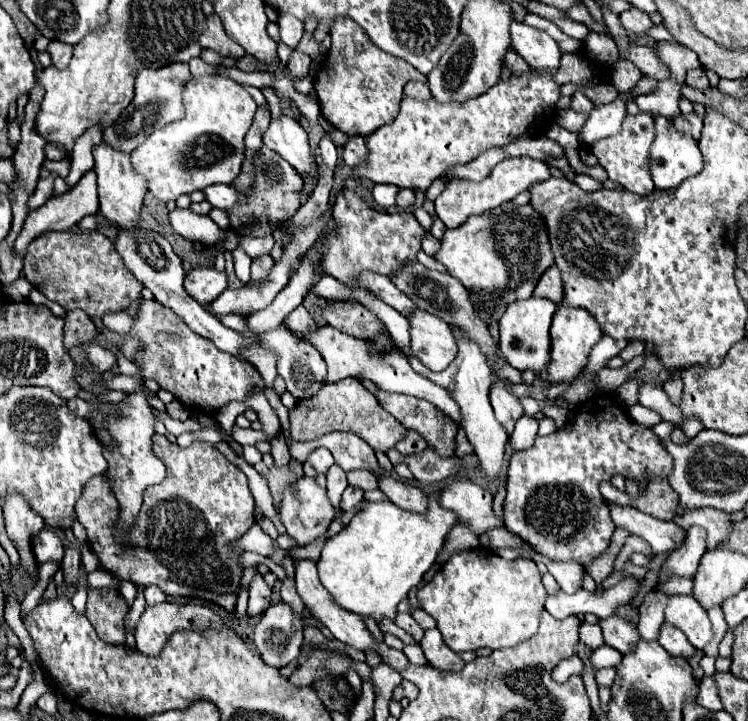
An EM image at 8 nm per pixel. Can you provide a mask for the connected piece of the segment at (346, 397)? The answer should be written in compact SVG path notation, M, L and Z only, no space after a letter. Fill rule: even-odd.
M340 380L338 384L324 384L320 392L312 398L298 400L296 408L290 412L290 432L292 440L316 440L328 432L346 430L364 438L374 450L390 450L404 436L402 424L394 420L388 412L382 412L376 396L368 392L358 380Z

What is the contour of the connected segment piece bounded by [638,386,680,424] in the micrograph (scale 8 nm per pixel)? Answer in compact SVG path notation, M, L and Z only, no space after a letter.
M640 386L638 404L658 412L662 416L662 420L668 420L668 422L674 422L674 424L680 420L678 406L674 406L670 402L670 398L666 396L666 392L660 386Z

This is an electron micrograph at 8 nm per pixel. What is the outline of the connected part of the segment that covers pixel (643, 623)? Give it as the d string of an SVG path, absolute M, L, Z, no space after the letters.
M658 590L646 594L644 602L638 608L638 630L644 640L658 640L658 630L662 622L662 606L666 606L666 596Z

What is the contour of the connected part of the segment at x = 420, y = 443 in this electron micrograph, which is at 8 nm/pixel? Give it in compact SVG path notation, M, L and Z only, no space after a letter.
M408 430L406 436L396 444L396 450L402 454L420 454L428 448L426 440L422 440L422 436L418 436L418 432Z

